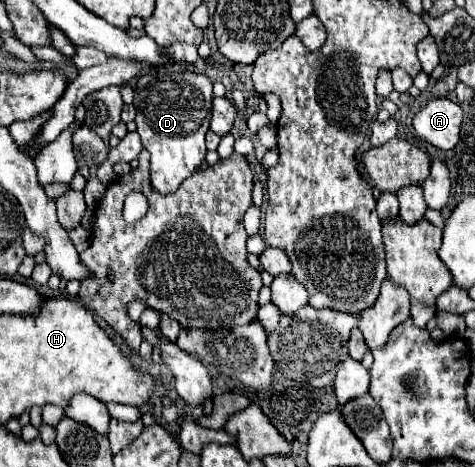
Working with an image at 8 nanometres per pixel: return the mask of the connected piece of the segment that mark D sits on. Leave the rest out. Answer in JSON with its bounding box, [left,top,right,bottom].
[134,71,212,195]

